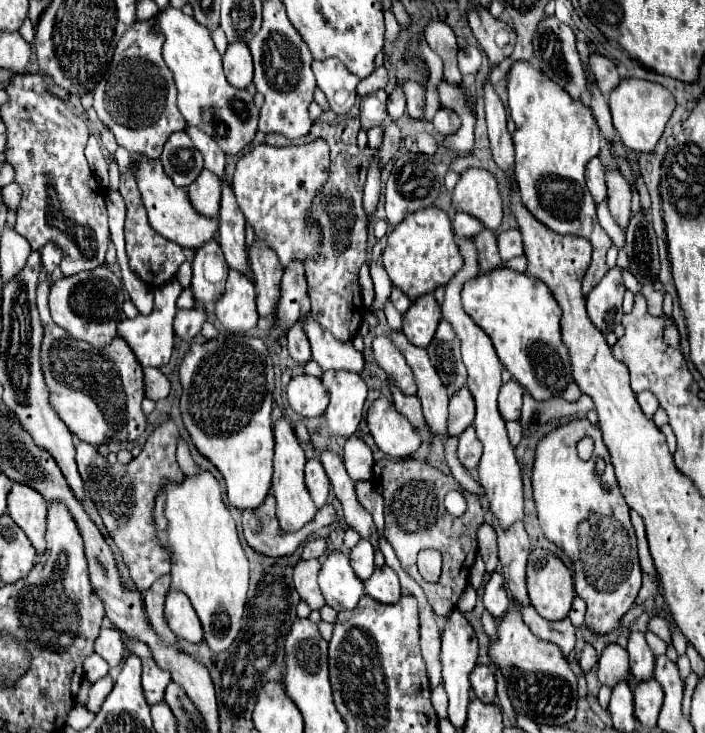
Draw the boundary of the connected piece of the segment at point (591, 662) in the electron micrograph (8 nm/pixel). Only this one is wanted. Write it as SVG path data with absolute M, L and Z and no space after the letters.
M588 643L584 645L584 651L580 653L578 663L580 663L582 673L588 673L588 671L598 663L598 655L596 655L596 651L594 651L594 647L592 647L592 645L588 645Z

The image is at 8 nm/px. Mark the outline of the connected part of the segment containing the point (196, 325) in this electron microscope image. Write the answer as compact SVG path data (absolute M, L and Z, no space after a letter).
M196 305L194 309L182 309L176 313L176 319L174 319L174 331L176 331L176 337L184 339L184 341L192 341L196 337L196 333L200 333L202 325L206 321L206 309Z

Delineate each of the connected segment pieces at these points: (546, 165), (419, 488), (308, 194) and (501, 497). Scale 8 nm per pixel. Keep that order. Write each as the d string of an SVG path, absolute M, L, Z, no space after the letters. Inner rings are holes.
M528 61L514 63L508 75L508 109L516 123L512 135L516 149L514 181L522 205L550 231L560 235L586 237L592 243L592 261L582 281L582 293L588 295L592 287L608 271L606 251L612 245L606 231L596 217L596 203L588 193L584 169L600 151L600 129L592 111L582 101L572 101L554 81L548 81Z
M380 459L374 463L372 481L374 481L374 487L378 487L380 495L384 497L384 517L386 517L384 535L388 543L394 547L402 569L422 585L434 613L448 617L456 609L454 605L458 603L460 595L464 593L468 585L470 569L478 553L476 535L480 525L484 523L482 499L474 493L464 491L452 475L442 473L440 469L432 467L428 461L422 461L422 459L404 459L404 461ZM452 489L462 491L464 497L468 499L468 511L464 517L452 517L444 507L444 497ZM428 547L438 549L444 557L444 569L438 583L424 581L416 567L418 551Z
M312 141L302 147L272 147L262 143L252 151L244 151L236 163L232 179L236 201L246 221L252 223L254 235L276 249L282 265L292 259L306 261L318 253L320 231L316 225L306 223L306 213L320 185L328 179L328 165L330 147L324 141Z
M462 239L460 241L460 251L464 255L464 267L444 285L446 289L446 299L442 303L442 315L452 323L456 335L460 337L462 343L462 361L468 369L468 389L474 395L476 401L476 419L474 419L474 427L478 433L478 439L484 445L484 453L482 459L478 463L478 475L480 475L480 485L486 489L486 499L490 505L490 513L494 517L500 519L502 527L512 525L514 521L524 517L524 505L522 505L522 475L520 475L520 467L516 463L514 451L508 443L508 435L506 435L506 425L504 419L498 411L496 405L496 397L498 391L502 387L502 365L496 357L494 345L492 341L486 337L486 333L468 317L468 313L462 309L462 301L460 301L460 291L462 285L466 281L470 281L472 277L480 275L480 267L478 267L478 251L476 245L472 243L472 239Z

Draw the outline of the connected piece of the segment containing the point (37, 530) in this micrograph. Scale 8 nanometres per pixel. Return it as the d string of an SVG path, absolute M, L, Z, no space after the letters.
M12 485L12 491L8 495L8 513L16 521L16 525L26 533L38 555L46 551L46 509L48 503L44 501L44 497L40 497L40 493L28 489L28 485Z

